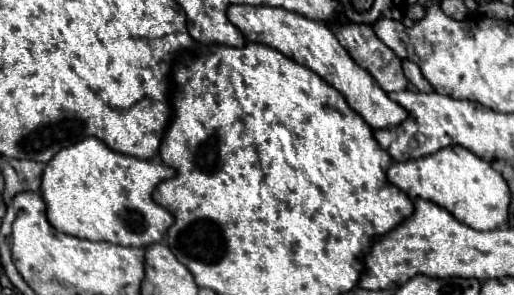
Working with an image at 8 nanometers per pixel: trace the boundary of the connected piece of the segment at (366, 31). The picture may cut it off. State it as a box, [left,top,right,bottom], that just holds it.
[336,23,408,93]

